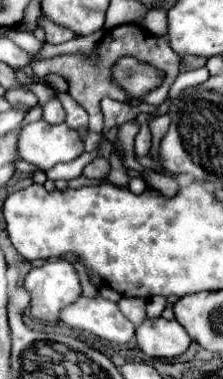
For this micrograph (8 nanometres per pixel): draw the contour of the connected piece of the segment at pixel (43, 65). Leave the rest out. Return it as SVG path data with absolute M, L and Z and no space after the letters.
M121 24L121 26L115 26L115 28L109 28L103 32L101 36L101 42L97 44L95 52L91 56L85 56L85 54L61 54L61 56L53 56L53 58L45 58L45 60L33 60L31 62L31 70L35 76L39 78L45 78L49 72L55 72L59 76L63 76L69 84L69 94L75 102L79 102L87 114L89 114L89 130L91 132L99 132L99 102L101 98L109 96L109 98L115 98L115 100L121 100L121 102L127 102L127 96L125 92L115 86L111 82L111 66L121 58L121 56L135 56L143 62L149 62L153 64L155 68L163 70L165 72L165 80L159 88L151 90L145 98L141 98L143 102L147 104L153 104L153 106L161 106L163 100L167 98L167 92L169 92L173 80L179 76L181 72L181 60L179 56L171 50L167 38L159 38L159 36L153 36L149 34L145 28L137 26L137 24Z

